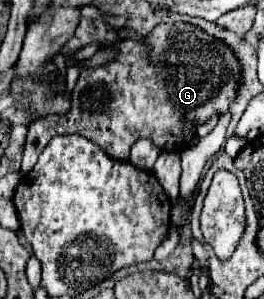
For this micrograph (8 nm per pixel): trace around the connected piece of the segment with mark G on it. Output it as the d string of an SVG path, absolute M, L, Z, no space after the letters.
M161 23L157 25L145 41L119 39L111 43L119 49L119 57L103 67L85 69L71 95L71 109L67 115L47 115L29 125L27 141L21 159L21 171L27 173L37 163L43 147L55 135L83 135L99 145L109 157L119 161L129 161L129 149L141 137L153 139L161 153L181 153L183 151L183 123L191 123L195 129L211 119L211 115L221 115L235 101L241 87L241 65L235 51L221 39L211 37L201 27L191 23Z

